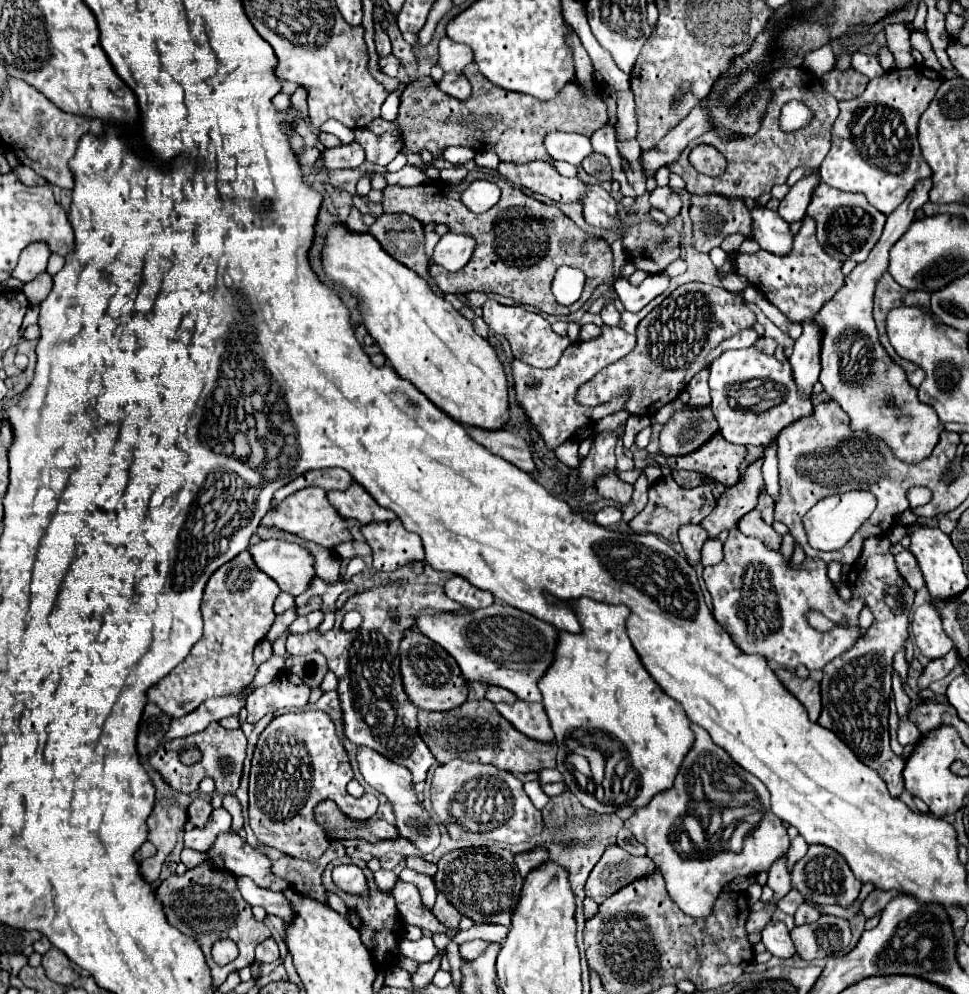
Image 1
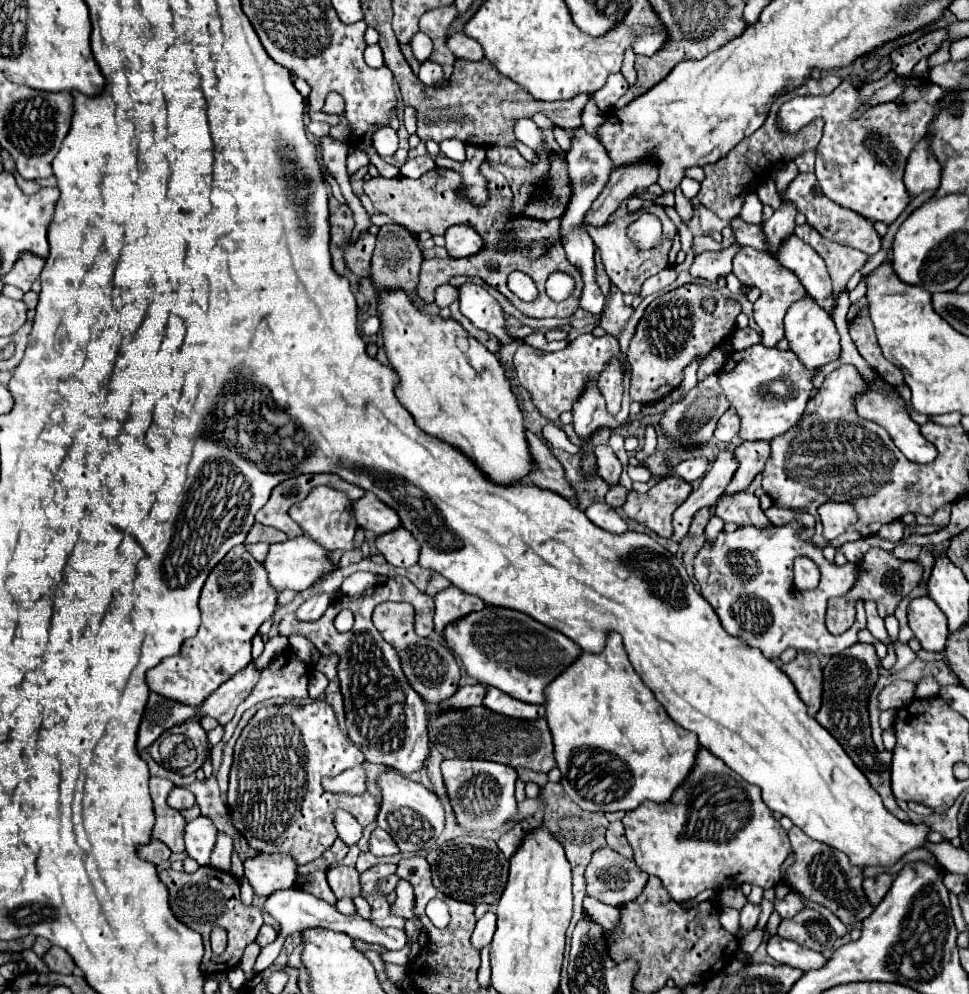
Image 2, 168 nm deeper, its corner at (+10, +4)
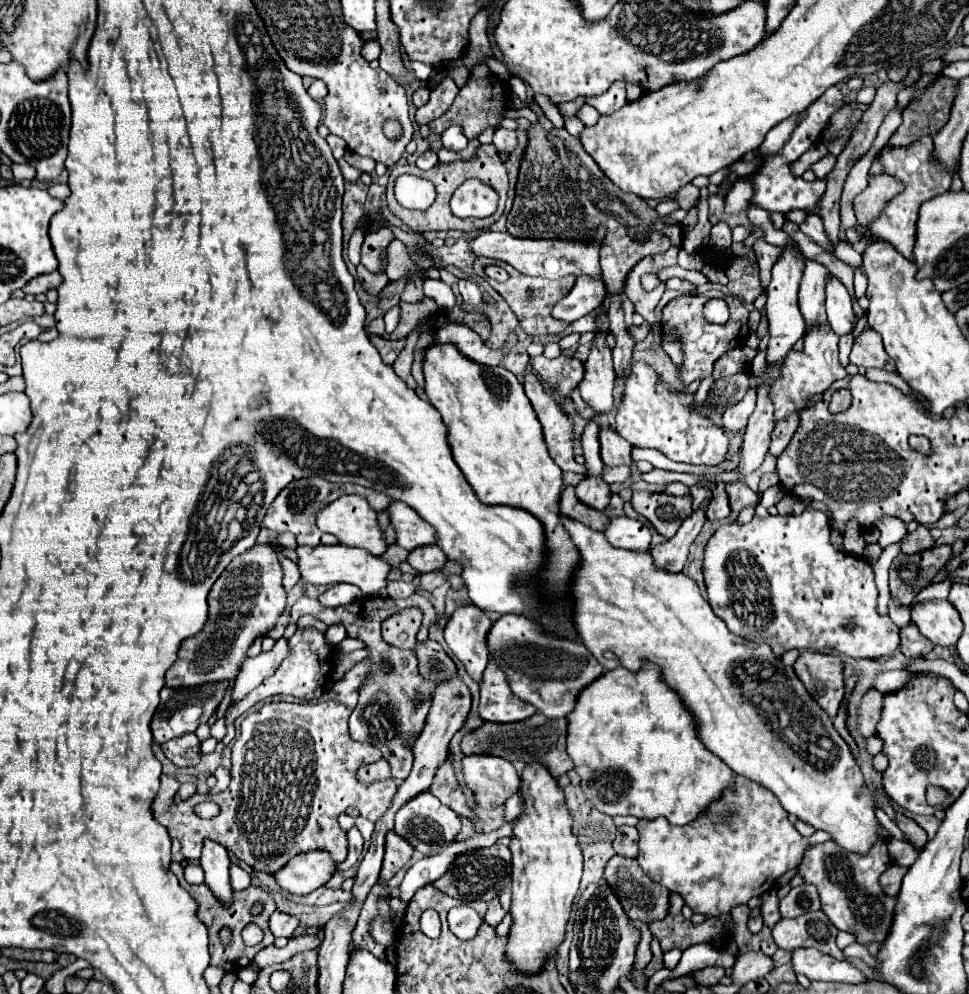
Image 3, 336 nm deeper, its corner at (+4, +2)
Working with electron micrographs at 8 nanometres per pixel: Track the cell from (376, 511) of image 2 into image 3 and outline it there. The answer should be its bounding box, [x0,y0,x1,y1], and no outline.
[389,501,437,551]

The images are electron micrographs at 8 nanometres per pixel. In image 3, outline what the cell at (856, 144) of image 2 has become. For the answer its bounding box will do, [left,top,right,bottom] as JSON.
[873,137,951,261]

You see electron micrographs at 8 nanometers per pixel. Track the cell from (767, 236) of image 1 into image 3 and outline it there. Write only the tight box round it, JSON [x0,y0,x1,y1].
[825,277,855,337]

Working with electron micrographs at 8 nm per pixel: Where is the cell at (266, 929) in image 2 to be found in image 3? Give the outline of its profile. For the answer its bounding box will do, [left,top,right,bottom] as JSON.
[269,911,299,937]

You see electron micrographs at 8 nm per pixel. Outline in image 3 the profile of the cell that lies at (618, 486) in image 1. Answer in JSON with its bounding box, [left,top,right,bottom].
[599,427,631,465]

